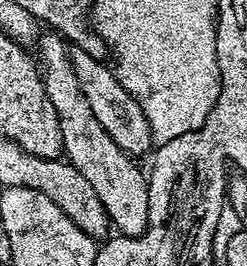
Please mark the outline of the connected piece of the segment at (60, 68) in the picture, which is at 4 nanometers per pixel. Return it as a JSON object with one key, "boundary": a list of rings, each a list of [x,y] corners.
{"boundary":[[[56,31],[41,32],[38,38],[38,65],[42,70],[46,95],[50,95],[50,103],[54,103],[54,111],[58,111],[58,127],[62,127],[63,156],[82,171],[82,176],[94,186],[94,192],[101,199],[108,212],[111,224],[117,234],[125,237],[138,237],[148,226],[150,211],[150,195],[145,170],[139,169],[137,162],[106,131],[102,131],[102,123],[94,119],[94,111],[86,95],[82,95],[82,87],[78,87],[78,77],[74,75],[72,64],[68,58],[69,42]]]}

